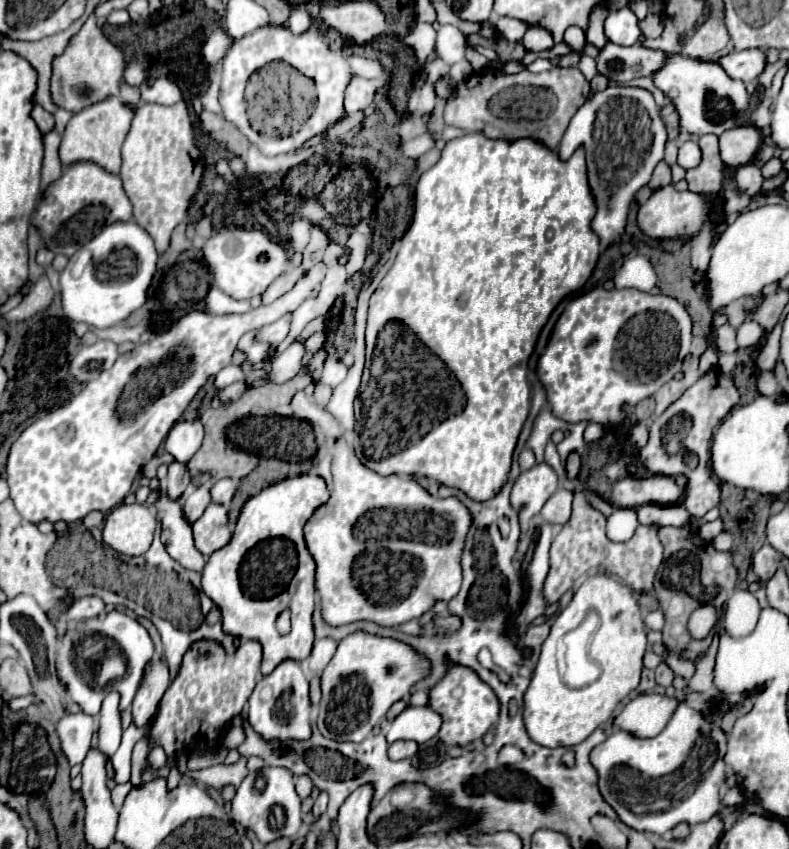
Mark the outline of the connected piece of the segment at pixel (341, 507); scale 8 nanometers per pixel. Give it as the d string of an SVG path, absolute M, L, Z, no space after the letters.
M338 440L336 444L336 454L332 460L332 476L334 476L334 488L332 494L328 498L328 502L324 502L324 506L318 506L316 512L312 514L312 518L306 522L304 526L304 536L306 536L306 544L310 548L310 554L314 556L316 562L316 576L314 576L314 586L316 592L320 596L320 604L322 604L322 618L326 624L330 626L344 626L350 622L358 622L358 620L370 620L376 622L380 626L400 626L404 622L410 622L414 618L420 618L424 612L428 612L436 600L452 600L462 584L462 568L460 568L460 554L462 554L462 546L464 546L464 538L466 532L470 528L470 512L466 510L466 506L458 500L458 498L434 498L430 496L416 480L406 478L406 476L398 476L398 474L390 474L390 476L380 476L374 470L368 470L352 452L350 446L346 446L344 440Z

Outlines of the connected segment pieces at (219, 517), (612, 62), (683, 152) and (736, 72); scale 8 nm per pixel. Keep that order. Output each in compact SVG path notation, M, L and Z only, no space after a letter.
M210 504L202 518L192 524L194 532L194 546L204 554L210 556L214 550L228 544L232 532L226 526L228 510L222 504Z
M604 44L596 58L598 74L606 76L610 82L628 82L632 78L650 76L656 72L664 62L664 52L650 50L640 44L636 46L618 46L618 44Z
M684 142L678 150L678 164L684 168L684 170L690 170L690 168L696 168L702 160L702 152L698 148L696 142Z
M760 48L730 52L720 60L720 66L736 80L754 82L766 68L766 52Z

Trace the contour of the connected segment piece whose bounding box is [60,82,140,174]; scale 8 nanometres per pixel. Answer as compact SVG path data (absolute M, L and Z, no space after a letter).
M120 82L120 94L118 96L108 96L102 102L96 102L92 106L86 106L84 110L76 112L62 136L60 144L60 160L70 166L74 162L86 160L102 166L110 174L120 172L120 148L122 142L130 130L130 122L134 118L134 108L140 104L140 88L128 86L126 82Z

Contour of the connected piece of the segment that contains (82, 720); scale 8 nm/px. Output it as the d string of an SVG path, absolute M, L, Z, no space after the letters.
M78 712L78 714L66 714L58 722L58 736L62 742L62 750L68 758L70 766L81 764L92 744L94 734L94 716Z

